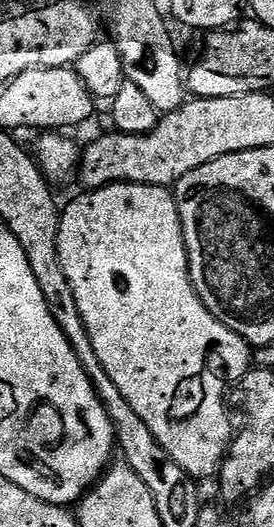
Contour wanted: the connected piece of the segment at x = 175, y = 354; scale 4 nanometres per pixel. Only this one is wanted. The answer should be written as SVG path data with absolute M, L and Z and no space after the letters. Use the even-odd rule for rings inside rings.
M107 184L105 188L93 188L81 191L77 200L72 200L63 205L60 214L60 229L58 230L58 258L62 262L62 270L66 270L66 282L70 282L70 290L74 290L74 302L78 302L78 314L82 314L82 322L86 322L86 330L90 334L90 342L94 342L94 354L98 354L98 362L102 362L102 370L110 374L110 382L118 386L122 398L134 406L134 414L150 426L150 434L158 438L162 450L166 450L168 458L186 474L193 478L200 476L215 477L219 473L220 465L224 463L224 457L228 455L228 447L232 445L234 427L228 412L224 409L224 391L228 384L235 385L248 373L254 356L250 346L238 334L234 334L198 298L198 294L192 285L190 270L188 269L188 255L186 254L186 242L182 234L182 222L178 214L175 195L167 187L159 188L149 184Z

